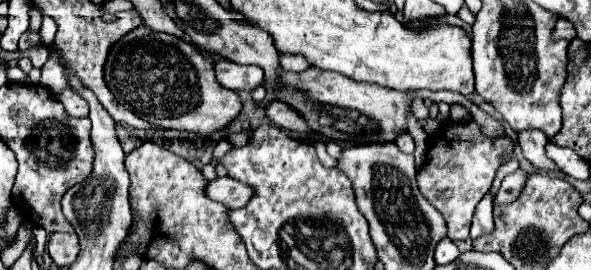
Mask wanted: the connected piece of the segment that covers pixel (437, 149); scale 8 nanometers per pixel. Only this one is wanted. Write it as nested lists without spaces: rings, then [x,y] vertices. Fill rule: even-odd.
[[[475,120],[447,122],[447,146],[429,146],[425,164],[417,172],[417,186],[427,200],[443,214],[447,236],[451,240],[467,240],[471,216],[479,200],[489,192],[493,178],[501,166],[501,156],[513,154],[515,142],[509,136],[489,138]]]

